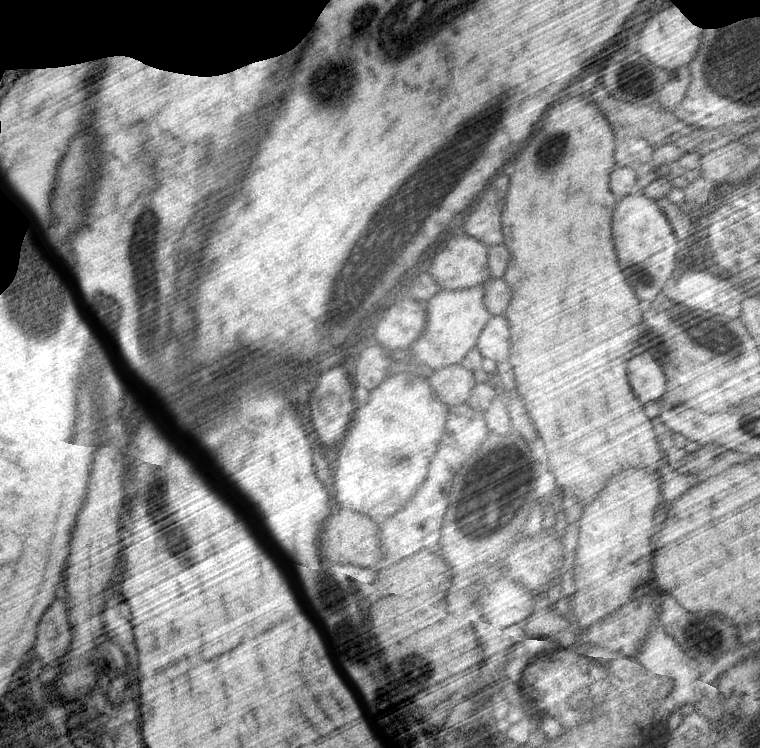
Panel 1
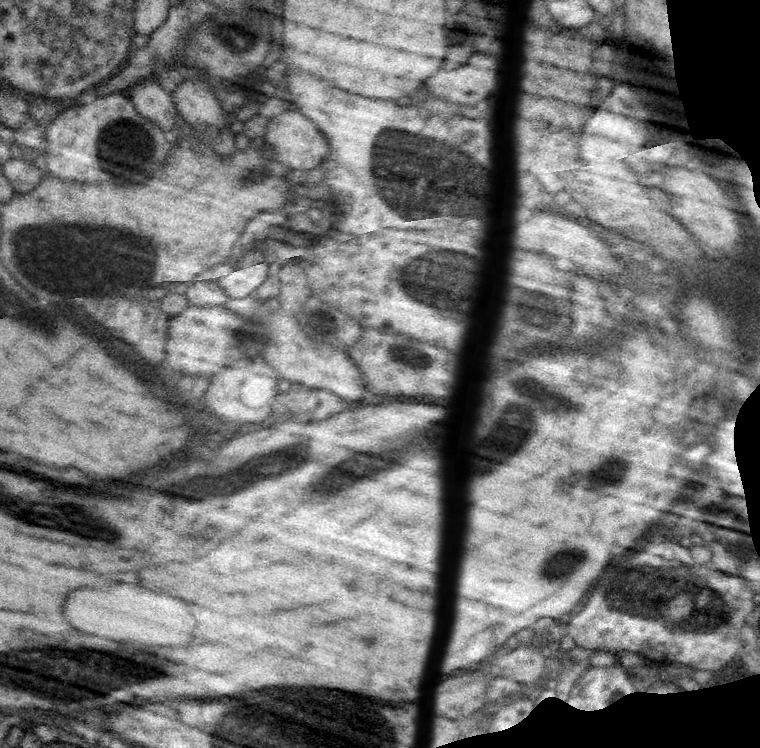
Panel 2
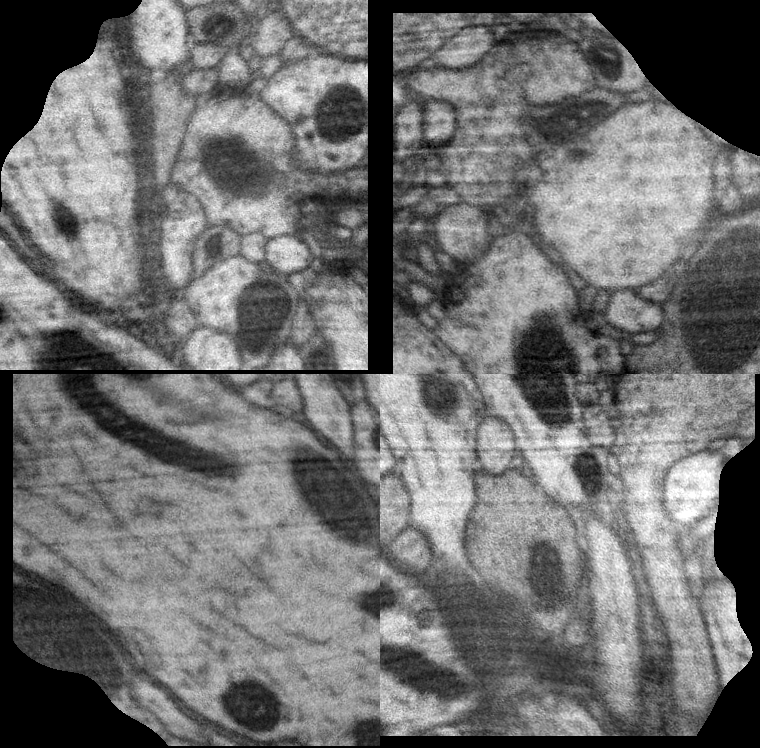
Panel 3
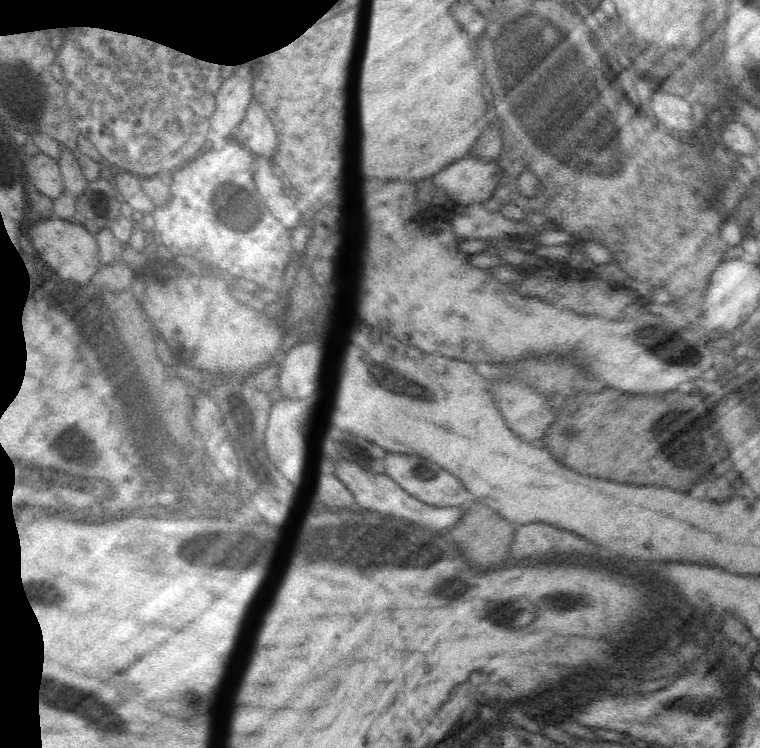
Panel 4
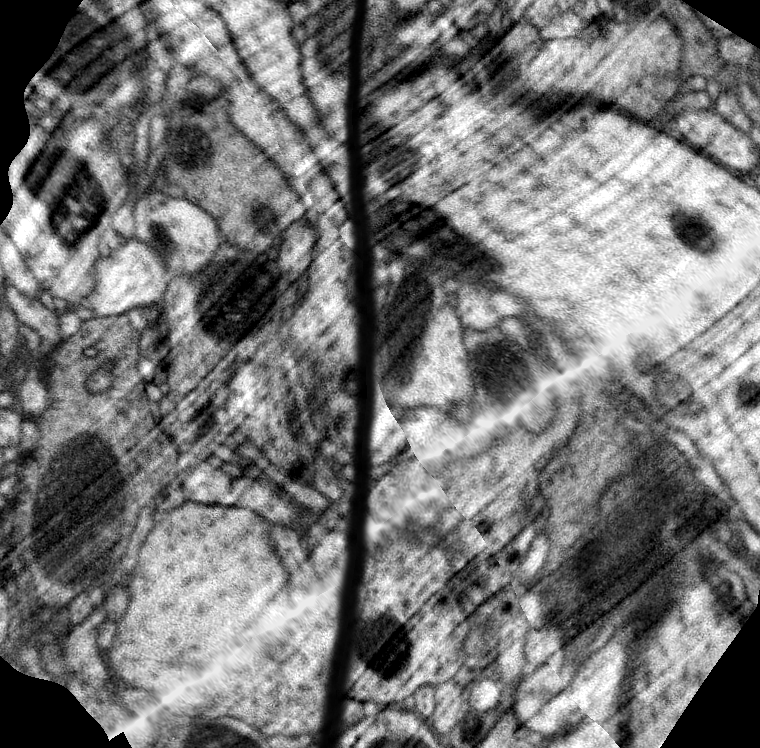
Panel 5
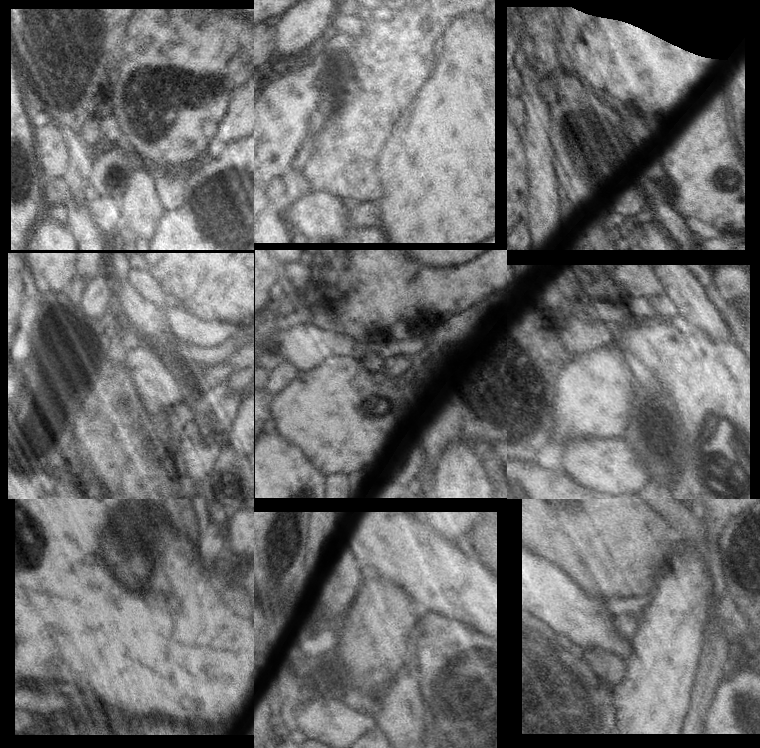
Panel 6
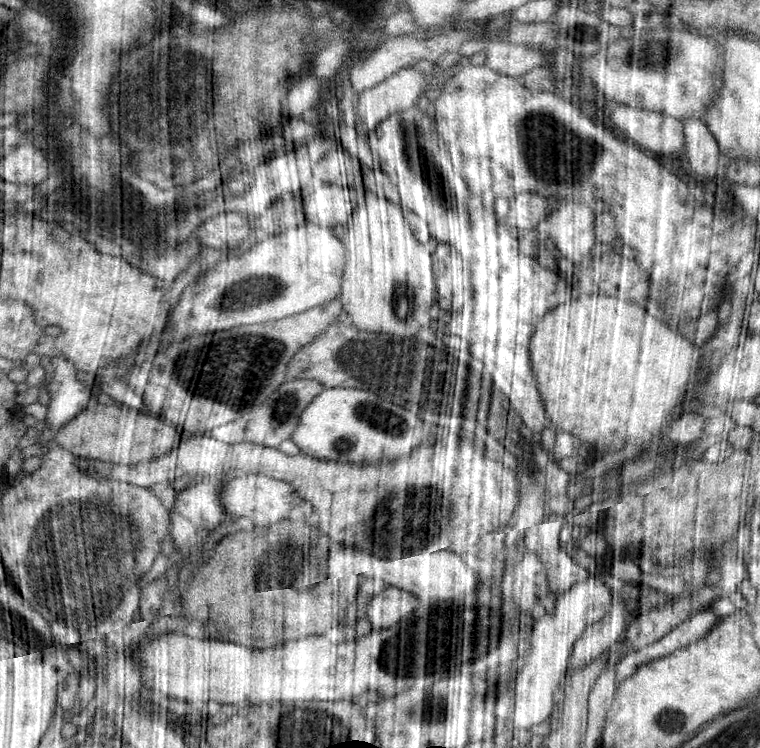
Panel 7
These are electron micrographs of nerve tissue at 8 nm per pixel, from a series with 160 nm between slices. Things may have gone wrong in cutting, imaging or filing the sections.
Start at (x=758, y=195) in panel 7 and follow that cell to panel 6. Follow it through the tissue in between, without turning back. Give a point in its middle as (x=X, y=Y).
(x=299, y=27)

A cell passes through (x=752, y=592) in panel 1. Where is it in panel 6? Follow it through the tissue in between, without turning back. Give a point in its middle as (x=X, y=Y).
(x=461, y=165)

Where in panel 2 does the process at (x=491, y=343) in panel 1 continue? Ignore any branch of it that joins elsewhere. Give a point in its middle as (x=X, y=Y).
(x=244, y=280)

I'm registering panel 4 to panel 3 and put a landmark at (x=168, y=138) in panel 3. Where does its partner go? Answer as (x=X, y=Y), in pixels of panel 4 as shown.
(x=133, y=316)

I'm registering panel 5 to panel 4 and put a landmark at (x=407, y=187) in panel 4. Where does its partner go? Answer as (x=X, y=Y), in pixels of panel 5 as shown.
(x=224, y=509)

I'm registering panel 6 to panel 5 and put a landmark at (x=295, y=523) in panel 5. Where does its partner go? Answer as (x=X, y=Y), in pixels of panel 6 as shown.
(x=418, y=265)

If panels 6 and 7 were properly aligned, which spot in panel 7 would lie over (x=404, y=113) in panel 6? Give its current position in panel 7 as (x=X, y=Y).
(x=668, y=318)

